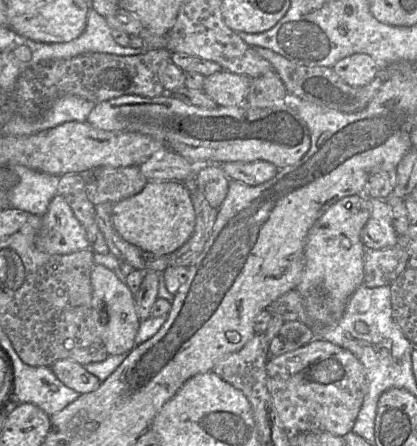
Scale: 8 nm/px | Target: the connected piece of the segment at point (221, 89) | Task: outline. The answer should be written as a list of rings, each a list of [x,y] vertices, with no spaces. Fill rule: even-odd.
[[[221,70],[205,77],[202,91],[217,106],[234,107],[242,105],[251,84],[251,78]]]

